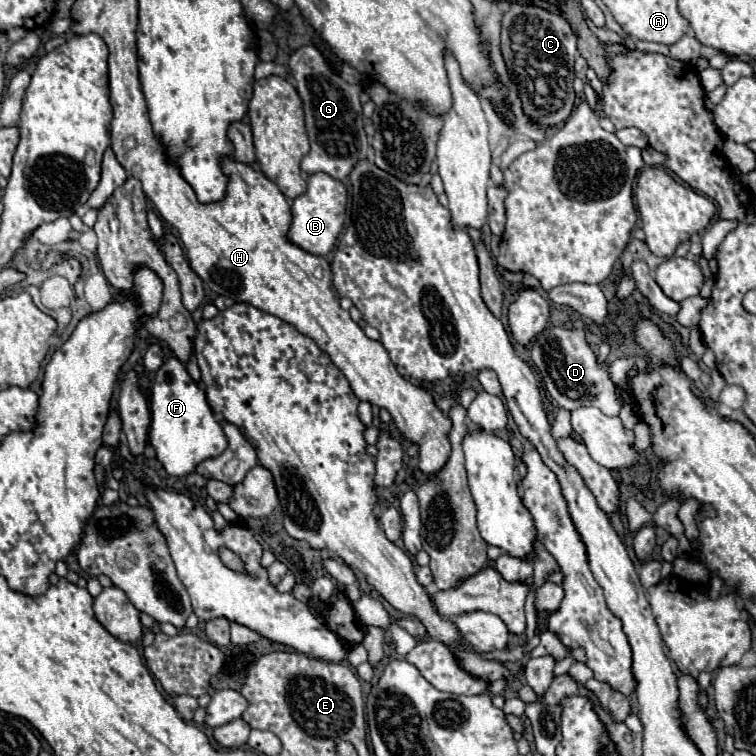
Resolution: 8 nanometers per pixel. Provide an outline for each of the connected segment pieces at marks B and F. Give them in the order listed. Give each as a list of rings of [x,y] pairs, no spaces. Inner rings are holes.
[[[319,172],[311,174],[307,178],[307,192],[297,196],[291,204],[291,214],[293,222],[287,232],[287,240],[299,248],[303,248],[309,254],[315,256],[327,256],[335,244],[337,238],[343,230],[345,222],[345,204],[347,204],[347,190],[343,182]]]
[[[169,358],[155,372],[155,384],[151,388],[151,428],[149,442],[157,452],[157,460],[171,476],[191,474],[197,464],[207,458],[219,456],[227,448],[227,438],[221,424],[215,420],[205,392],[185,370],[185,364],[177,358]]]

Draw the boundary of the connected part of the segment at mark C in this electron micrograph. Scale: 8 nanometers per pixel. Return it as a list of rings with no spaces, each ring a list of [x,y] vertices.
[[[511,4],[511,8],[503,14],[501,50],[509,76],[519,82],[525,114],[543,126],[563,122],[571,114],[575,102],[573,64],[577,54],[577,34],[571,24],[549,10]]]

